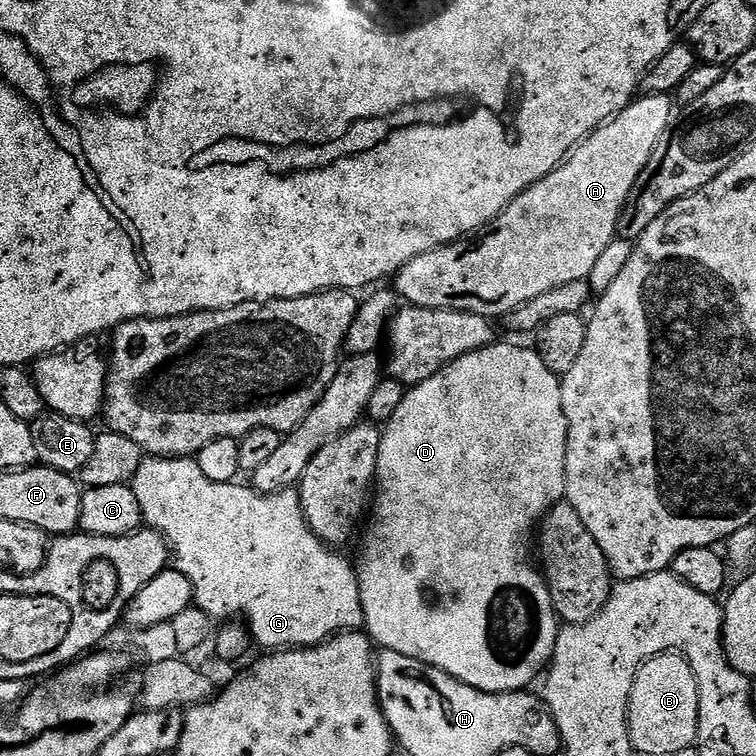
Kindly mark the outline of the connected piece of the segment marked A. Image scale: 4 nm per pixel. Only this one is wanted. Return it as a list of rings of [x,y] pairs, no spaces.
[[[641,95],[633,100],[613,120],[603,124],[597,132],[581,142],[559,168],[516,198],[494,221],[490,230],[479,237],[481,240],[477,244],[471,244],[473,241],[465,238],[420,254],[396,273],[394,291],[405,305],[414,308],[445,308],[489,318],[504,318],[518,306],[538,298],[540,294],[546,294],[546,290],[566,286],[566,282],[587,280],[598,258],[605,253],[610,242],[617,239],[620,216],[632,199],[634,189],[641,183],[640,175],[649,171],[648,163],[656,147],[658,152],[669,131],[672,108],[674,100],[671,95]]]

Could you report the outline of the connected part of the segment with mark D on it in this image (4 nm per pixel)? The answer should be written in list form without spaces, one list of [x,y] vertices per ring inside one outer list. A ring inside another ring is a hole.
[[[497,342],[491,344],[489,348],[483,348],[477,352],[467,352],[462,358],[458,358],[453,364],[448,364],[434,378],[426,382],[409,387],[402,400],[402,406],[394,410],[394,414],[388,419],[387,424],[383,425],[382,435],[380,437],[380,450],[378,454],[378,466],[376,467],[376,479],[374,481],[374,503],[370,508],[370,519],[367,521],[368,533],[364,536],[364,549],[360,552],[360,564],[355,565],[358,586],[360,587],[360,597],[362,598],[362,610],[364,611],[364,628],[370,637],[373,645],[381,649],[397,652],[406,658],[418,658],[418,662],[426,662],[454,678],[458,682],[466,682],[466,686],[474,686],[483,692],[519,692],[527,689],[528,684],[536,675],[543,673],[552,663],[552,656],[556,653],[556,643],[560,637],[562,621],[556,615],[556,603],[552,597],[552,589],[548,587],[547,579],[539,567],[531,568],[532,552],[534,556],[534,533],[538,525],[547,516],[554,505],[561,503],[565,499],[568,491],[567,472],[566,472],[566,454],[568,450],[568,419],[562,410],[562,390],[560,389],[561,377],[554,373],[542,362],[539,352],[531,347],[519,348],[516,344],[503,344]]]

